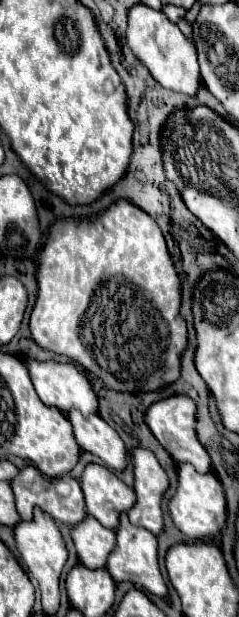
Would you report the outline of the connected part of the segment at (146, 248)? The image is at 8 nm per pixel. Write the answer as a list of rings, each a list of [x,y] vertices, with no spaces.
[[[120,199],[114,201],[108,209],[104,209],[100,215],[90,219],[58,219],[48,229],[48,239],[38,253],[38,271],[36,271],[36,283],[38,283],[38,299],[30,317],[30,331],[34,341],[52,353],[64,355],[76,363],[80,363],[86,371],[102,379],[110,389],[114,391],[128,391],[128,393],[146,393],[156,391],[164,385],[164,367],[174,367],[174,381],[180,377],[180,353],[186,347],[186,323],[180,317],[180,279],[172,265],[164,235],[156,221],[150,215],[144,215],[140,207],[134,207],[134,203]]]

